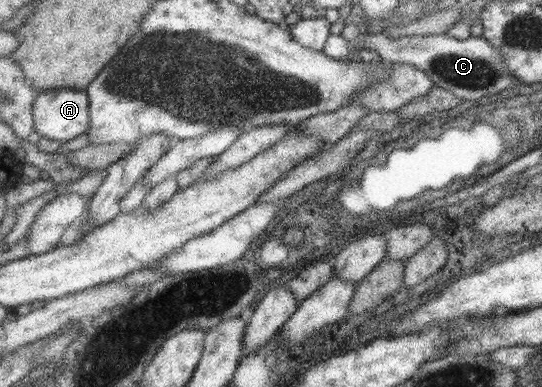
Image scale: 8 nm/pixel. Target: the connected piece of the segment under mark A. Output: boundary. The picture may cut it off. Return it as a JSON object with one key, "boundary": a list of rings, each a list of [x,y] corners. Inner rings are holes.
{"boundary":[[[59,88],[59,90],[47,90],[40,93],[39,99],[35,102],[35,129],[39,136],[57,140],[65,143],[66,141],[79,138],[82,134],[87,134],[91,130],[91,96],[83,89]]]}

